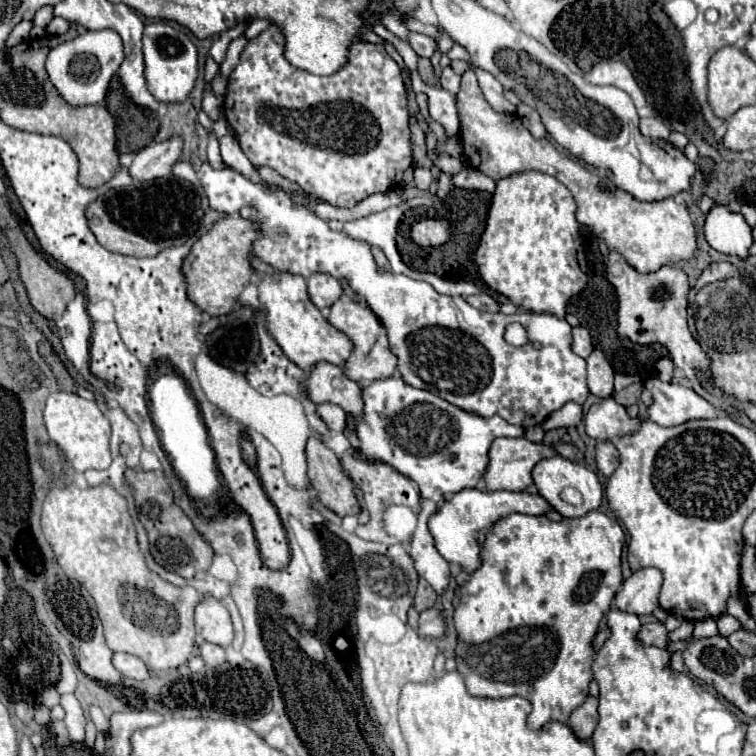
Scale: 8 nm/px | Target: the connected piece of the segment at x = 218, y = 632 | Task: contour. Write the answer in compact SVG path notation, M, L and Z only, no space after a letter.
M213 595L203 597L195 607L195 627L197 633L215 645L227 647L233 641L233 625L227 607Z

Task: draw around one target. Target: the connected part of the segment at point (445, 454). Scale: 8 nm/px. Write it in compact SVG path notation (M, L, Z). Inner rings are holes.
M399 375L373 381L363 389L363 401L367 401L365 415L357 421L355 429L361 447L355 451L355 455L367 461L383 461L419 485L423 503L411 538L411 555L415 559L417 573L441 595L449 585L449 563L439 555L434 545L428 519L447 493L481 485L487 465L487 451L493 439L521 437L523 427L511 425L499 415L489 419L471 415L429 391L407 385Z

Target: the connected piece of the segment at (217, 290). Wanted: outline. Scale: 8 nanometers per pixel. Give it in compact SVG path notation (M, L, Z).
M239 213L227 215L225 219L213 225L213 231L203 235L191 249L189 257L183 263L183 273L187 275L189 299L213 317L231 313L241 291L249 285L255 267L251 265L253 243L261 237L261 227L253 219L243 219Z

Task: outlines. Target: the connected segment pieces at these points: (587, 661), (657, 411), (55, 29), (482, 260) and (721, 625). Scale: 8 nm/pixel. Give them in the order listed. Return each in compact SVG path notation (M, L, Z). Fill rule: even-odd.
M601 511L563 521L513 513L495 523L481 549L483 565L461 587L461 601L453 615L459 635L455 649L457 671L465 679L467 693L491 699L511 695L529 699L533 711L527 725L531 729L539 729L549 721L567 723L571 711L589 693L589 681L593 679L591 663L595 657L591 639L622 585L623 545L625 533L621 525Z
M651 379L647 387L653 395L653 405L647 409L647 417L661 427L681 425L691 419L717 417L717 409L699 397L691 387L663 383L661 379Z
M53 17L53 21L45 29L47 29L47 35L63 35L69 27L71 27L71 21L63 17Z
M521 171L499 179L495 183L493 199L487 211L487 225L481 235L475 257L483 281L493 291L511 299L517 307L539 313L553 313L563 319L565 305L569 299L569 295L565 293L573 293L573 289L577 293L577 289L583 289L587 285L587 261L581 245L575 211L577 205L573 195L567 191L567 187L563 187L563 183L559 183L551 175L543 175L539 171Z
M724 614L716 621L719 633L723 637L728 637L734 631L742 629L741 623L733 616Z

